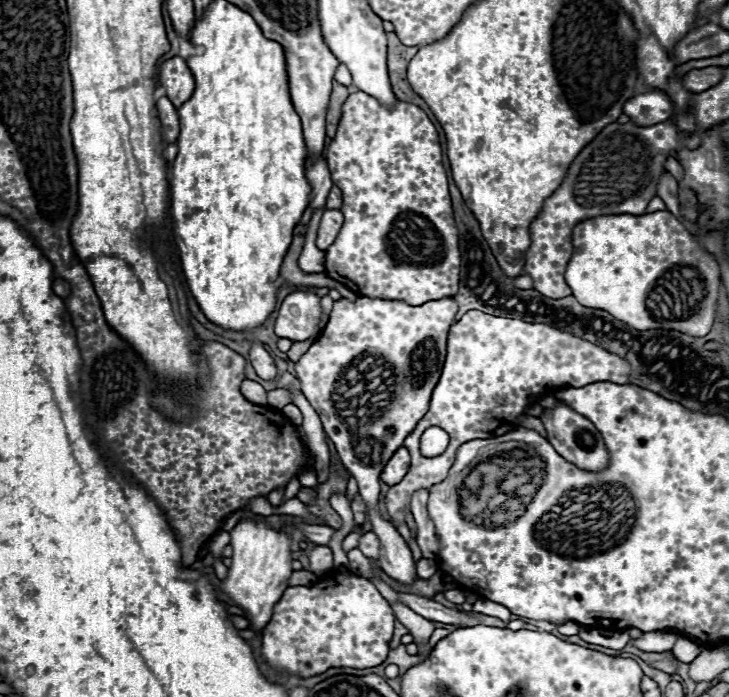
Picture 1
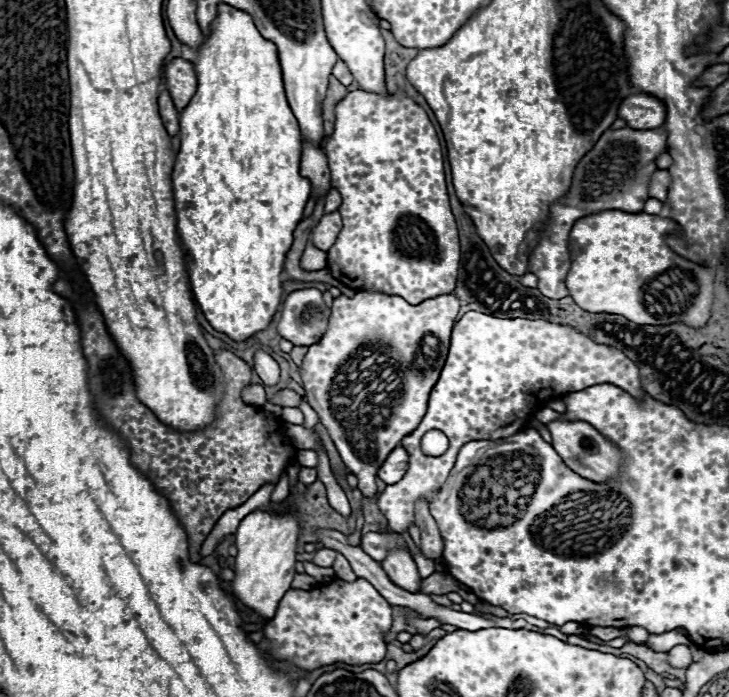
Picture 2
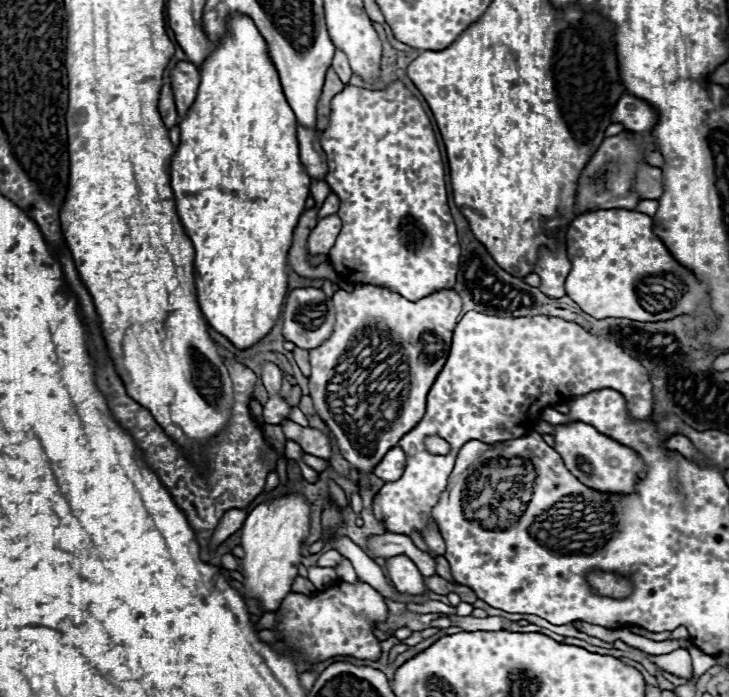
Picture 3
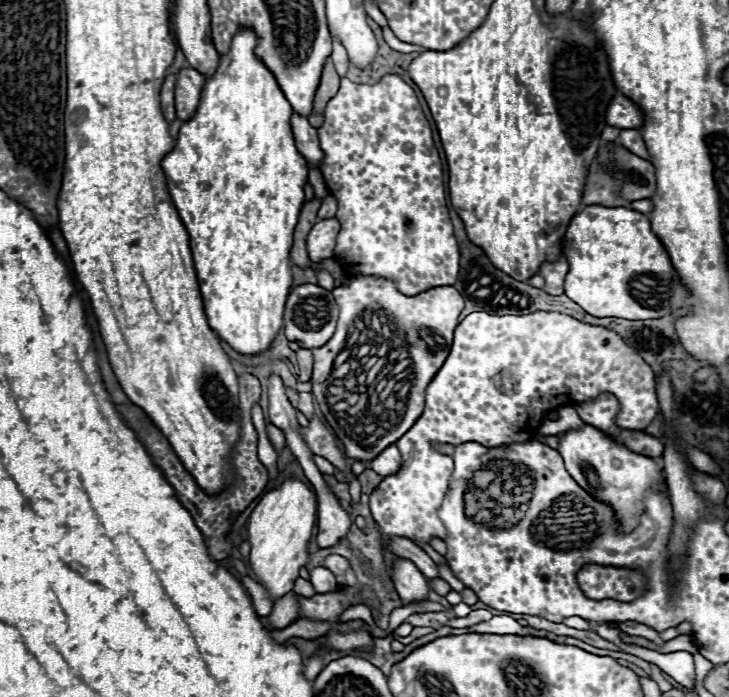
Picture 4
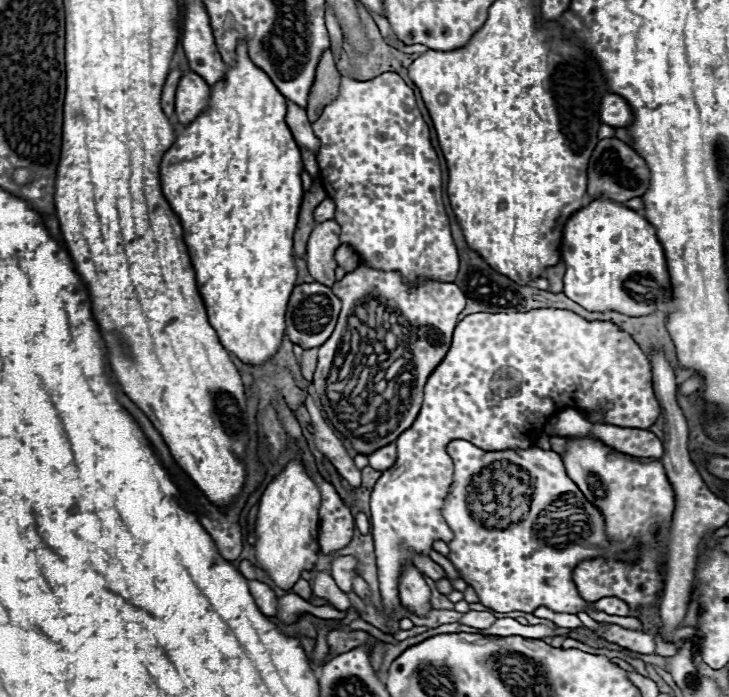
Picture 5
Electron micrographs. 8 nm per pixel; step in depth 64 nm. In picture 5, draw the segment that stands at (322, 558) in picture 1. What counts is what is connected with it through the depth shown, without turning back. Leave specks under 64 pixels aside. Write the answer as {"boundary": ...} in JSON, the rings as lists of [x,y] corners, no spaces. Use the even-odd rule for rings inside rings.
{"boundary":[[[336,556],[332,560],[332,568],[330,574],[336,580],[338,588],[342,592],[350,592],[352,590],[352,578],[354,578],[354,568],[356,568],[356,558],[352,556]]]}

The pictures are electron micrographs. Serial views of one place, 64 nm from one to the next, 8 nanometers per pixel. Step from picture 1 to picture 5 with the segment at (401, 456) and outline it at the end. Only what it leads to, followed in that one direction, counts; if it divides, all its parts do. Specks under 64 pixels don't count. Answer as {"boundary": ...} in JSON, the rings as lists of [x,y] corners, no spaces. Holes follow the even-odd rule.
{"boundary":[[[394,442],[390,446],[384,446],[382,450],[376,450],[374,454],[370,454],[368,462],[378,472],[384,472],[384,470],[392,468],[394,462],[396,462],[396,446],[394,446]]]}

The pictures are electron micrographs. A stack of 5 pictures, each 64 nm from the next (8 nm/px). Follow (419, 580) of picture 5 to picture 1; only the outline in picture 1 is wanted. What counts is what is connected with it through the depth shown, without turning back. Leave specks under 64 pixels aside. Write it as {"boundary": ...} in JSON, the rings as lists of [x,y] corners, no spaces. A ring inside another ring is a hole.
{"boundary":[[[360,296],[356,302],[348,302],[346,298],[334,302],[334,310],[330,314],[330,320],[326,324],[326,328],[322,330],[322,336],[318,336],[318,414],[320,414],[320,420],[324,424],[324,430],[328,434],[328,438],[334,442],[336,450],[338,450],[338,456],[342,460],[342,464],[346,466],[346,470],[350,472],[352,478],[356,478],[358,482],[358,488],[360,488],[360,496],[368,508],[368,518],[372,522],[372,532],[378,536],[380,540],[380,558],[378,558],[378,564],[380,568],[394,580],[402,582],[402,584],[412,584],[416,580],[416,566],[414,566],[414,560],[412,560],[412,552],[408,548],[408,544],[404,542],[404,538],[398,534],[398,530],[394,528],[394,524],[390,520],[384,520],[378,512],[378,500],[380,500],[380,474],[386,466],[386,462],[392,458],[394,450],[398,450],[404,442],[404,438],[410,434],[410,430],[414,430],[414,426],[418,424],[418,420],[426,414],[428,406],[430,406],[430,394],[434,390],[434,386],[438,384],[438,378],[440,378],[440,372],[442,372],[442,366],[444,366],[444,358],[446,358],[446,334],[448,334],[448,328],[456,322],[454,316],[458,312],[458,304],[454,302],[454,298],[442,298],[442,300],[430,300],[422,306],[410,306],[410,304],[404,304],[404,302],[386,302],[386,300],[374,300],[374,298],[366,298],[366,296]]]}

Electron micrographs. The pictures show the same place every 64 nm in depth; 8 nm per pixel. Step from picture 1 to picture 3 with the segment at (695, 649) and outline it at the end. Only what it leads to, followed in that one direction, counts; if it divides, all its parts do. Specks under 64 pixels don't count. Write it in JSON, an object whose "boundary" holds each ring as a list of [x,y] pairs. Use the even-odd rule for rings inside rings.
{"boundary":[[[678,648],[670,654],[662,654],[662,656],[654,656],[654,662],[664,668],[666,672],[674,674],[674,676],[680,676],[680,678],[688,678],[692,674],[692,660],[690,660],[690,654],[688,650],[684,648]]]}

